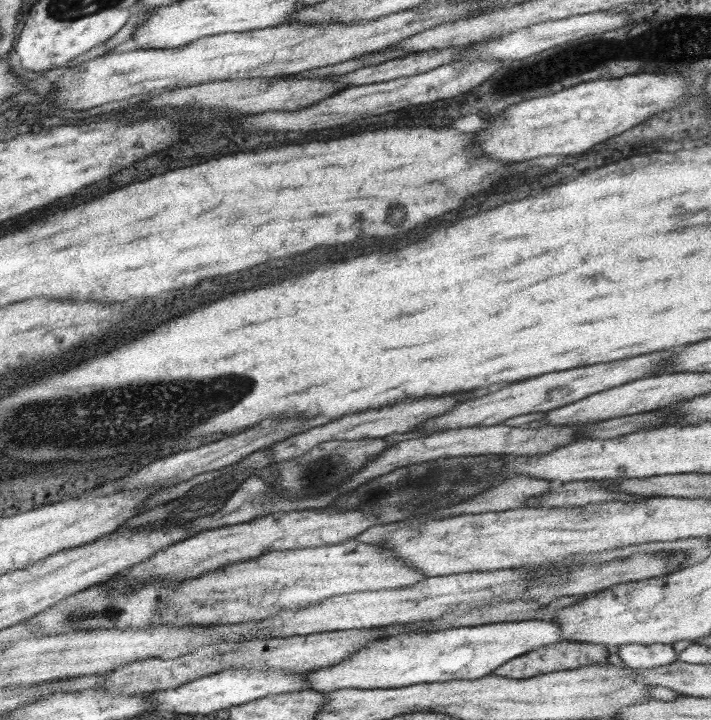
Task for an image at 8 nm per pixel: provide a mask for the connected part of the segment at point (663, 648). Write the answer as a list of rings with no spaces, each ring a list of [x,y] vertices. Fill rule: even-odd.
[[[622,644],[618,648],[618,656],[630,670],[652,670],[677,662],[671,644]]]

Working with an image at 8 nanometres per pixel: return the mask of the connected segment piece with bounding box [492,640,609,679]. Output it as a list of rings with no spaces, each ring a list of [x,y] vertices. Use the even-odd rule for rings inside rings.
[[[564,640],[541,647],[542,648],[538,648],[538,650],[534,650],[528,654],[522,654],[521,657],[514,658],[513,660],[502,664],[502,666],[498,667],[497,670],[494,670],[492,674],[513,679],[527,679],[540,674],[548,674],[548,672],[577,670],[591,665],[604,666],[609,664],[609,653],[607,652],[605,645]]]

